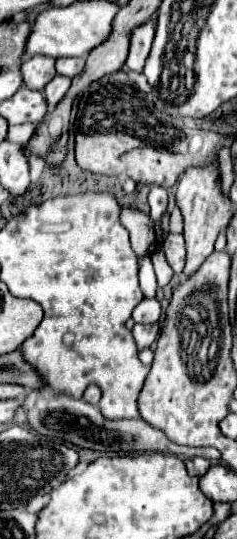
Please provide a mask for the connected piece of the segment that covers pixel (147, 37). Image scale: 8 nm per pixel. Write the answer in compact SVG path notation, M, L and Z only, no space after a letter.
M146 21L144 25L138 25L136 29L132 29L128 61L124 63L130 71L142 73L144 61L148 59L148 53L150 53L152 41L154 41L154 33L156 33L156 23L154 21Z

